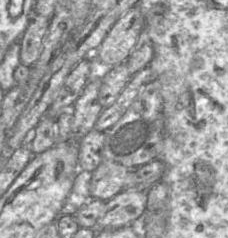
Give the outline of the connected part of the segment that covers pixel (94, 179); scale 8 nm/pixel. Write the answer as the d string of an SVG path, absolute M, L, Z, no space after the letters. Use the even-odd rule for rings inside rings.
M102 161L92 171L90 196L92 199L108 201L124 190L124 184L131 169L111 161Z

